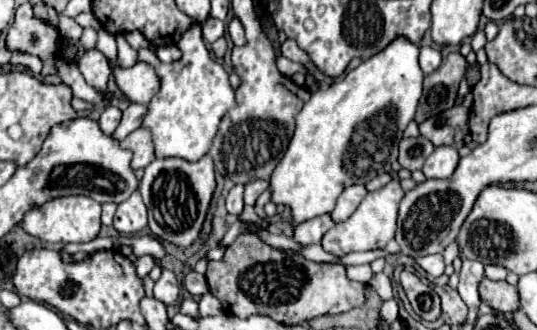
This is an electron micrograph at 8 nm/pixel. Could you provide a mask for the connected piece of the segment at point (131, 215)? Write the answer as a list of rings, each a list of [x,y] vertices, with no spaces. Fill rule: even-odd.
[[[132,193],[126,201],[118,205],[118,211],[114,215],[114,229],[120,235],[136,235],[148,227],[146,219],[146,205],[140,197],[140,193]]]

